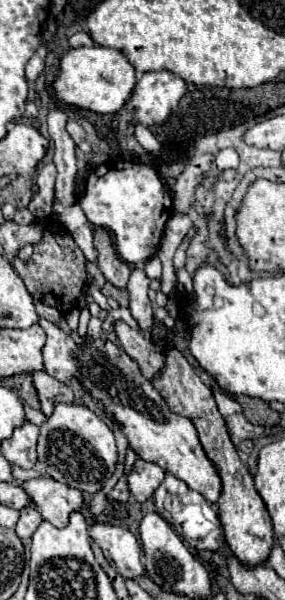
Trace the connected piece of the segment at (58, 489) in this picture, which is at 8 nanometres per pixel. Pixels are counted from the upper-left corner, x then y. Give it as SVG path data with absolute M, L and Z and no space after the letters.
M51 477L27 479L21 487L29 495L31 503L41 513L41 517L55 527L67 525L67 517L73 511L79 511L83 503L83 495L77 489L59 483Z

